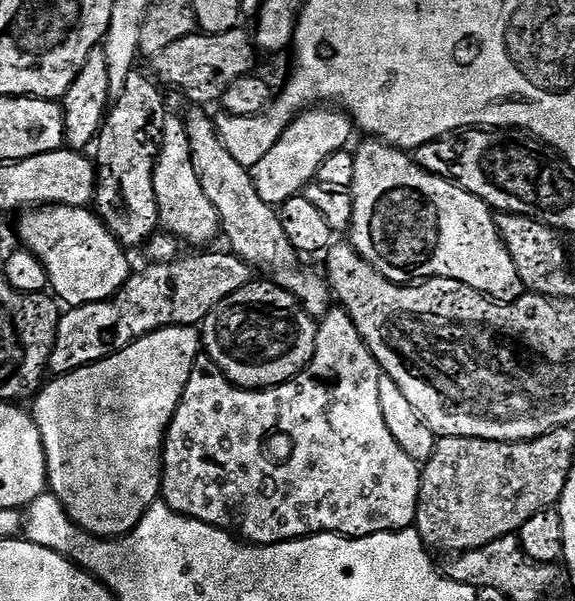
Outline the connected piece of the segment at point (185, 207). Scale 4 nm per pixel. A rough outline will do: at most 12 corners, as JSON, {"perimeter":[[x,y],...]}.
{"perimeter":[[167,116],[154,168],[161,228],[206,247],[220,237],[185,120]]}

